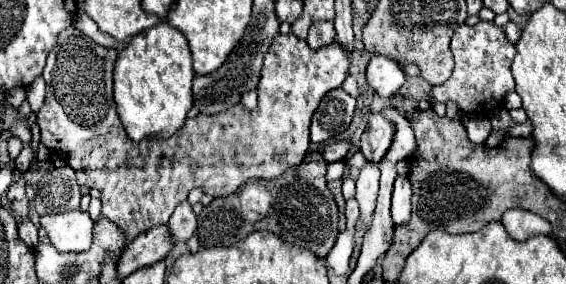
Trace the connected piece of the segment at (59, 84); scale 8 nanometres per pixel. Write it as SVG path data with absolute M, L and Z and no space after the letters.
M67 27L65 31L61 31L43 71L47 95L41 111L37 113L37 125L41 129L41 143L53 153L53 157L61 157L77 173L77 183L101 191L101 217L109 219L125 233L125 247L151 225L169 223L175 207L187 199L193 187L203 187L211 197L225 197L235 193L243 183L251 179L275 179L287 169L299 165L309 149L309 125L315 109L329 91L341 87L349 69L349 59L345 51L341 51L341 45L337 41L329 47L323 47L321 51L313 51L307 41L297 39L293 33L277 35L265 55L261 81L257 87L261 89L261 99L253 111L237 105L217 115L197 115L195 119L187 119L181 131L177 131L177 135L173 135L171 139L151 137L135 143L127 137L113 101L115 59L115 49L97 45L75 27Z

